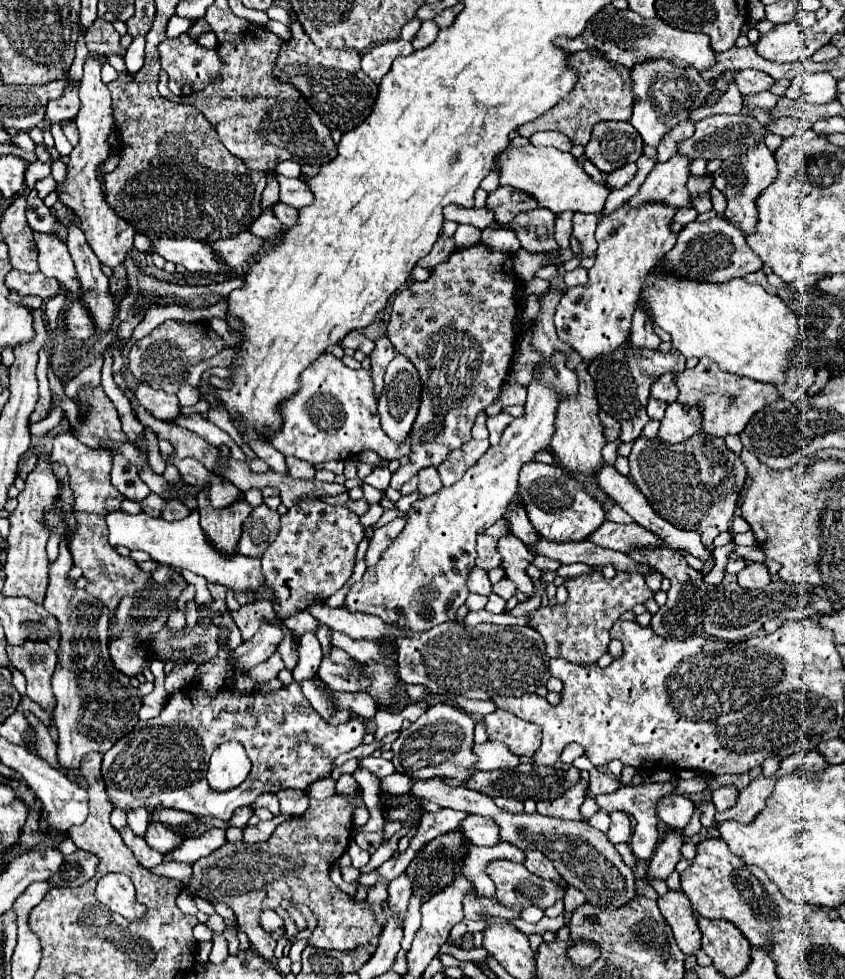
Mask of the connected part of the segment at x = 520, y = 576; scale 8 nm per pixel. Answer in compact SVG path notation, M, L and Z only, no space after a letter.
M509 532L509 534L505 534L503 538L499 538L497 550L499 550L501 558L503 558L505 576L507 576L509 580L513 580L515 586L531 598L531 596L533 596L533 584L531 584L529 576L525 574L525 568L527 568L529 562L533 560L533 554L529 552L529 548L527 548L519 538L515 538L515 536Z

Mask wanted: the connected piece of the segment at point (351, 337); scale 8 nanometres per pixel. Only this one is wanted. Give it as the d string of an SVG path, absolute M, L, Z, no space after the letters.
M353 332L353 334L347 334L347 336L343 338L341 346L343 346L343 348L361 350L365 356L369 356L369 354L373 352L373 348L375 348L375 342L369 340L369 338L365 338L363 332Z

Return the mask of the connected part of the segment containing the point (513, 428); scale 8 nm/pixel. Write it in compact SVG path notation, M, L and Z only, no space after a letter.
M555 354L551 366L539 370L537 378L529 384L525 414L515 418L503 430L501 442L489 446L489 450L459 482L437 490L433 496L415 500L407 512L403 532L381 554L379 562L369 566L363 578L349 588L343 602L347 610L375 614L383 622L393 624L391 632L377 640L383 654L397 652L393 638L397 638L403 628L417 634L455 620L457 608L465 604L469 596L465 582L469 572L475 568L475 540L503 516L507 504L517 496L521 466L531 462L537 450L551 444L555 410L559 400L567 394L577 394L577 378L575 372L565 366L565 356Z

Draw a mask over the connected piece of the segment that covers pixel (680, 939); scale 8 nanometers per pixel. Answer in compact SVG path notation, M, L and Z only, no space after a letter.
M669 890L665 896L657 898L659 910L663 912L667 924L673 930L677 946L681 952L691 954L701 948L701 930L693 916L689 898L681 890Z

